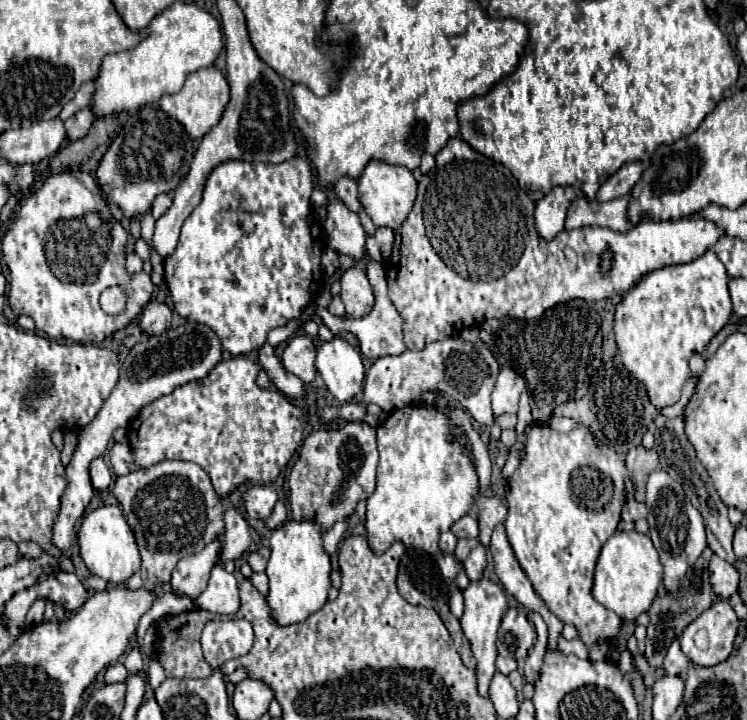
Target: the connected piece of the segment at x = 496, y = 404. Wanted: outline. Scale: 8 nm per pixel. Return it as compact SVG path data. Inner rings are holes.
M501 367L493 389L493 415L517 413L517 401L525 389L525 379L511 367Z

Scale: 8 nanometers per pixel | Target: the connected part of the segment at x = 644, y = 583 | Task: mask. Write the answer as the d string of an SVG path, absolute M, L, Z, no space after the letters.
M617 531L601 549L591 593L595 601L599 601L605 609L617 613L623 621L635 621L649 609L649 603L657 595L661 581L663 567L651 539L637 531Z

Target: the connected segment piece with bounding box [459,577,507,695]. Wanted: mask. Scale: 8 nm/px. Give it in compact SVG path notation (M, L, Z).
M481 577L477 581L471 581L469 587L463 591L465 597L465 611L461 621L461 629L465 633L465 637L471 643L473 655L477 659L477 679L479 679L479 693L487 695L489 689L489 681L495 673L495 657L497 657L497 649L495 649L495 639L497 639L497 629L501 623L501 617L507 611L507 597L505 597L505 589L501 585L495 585L489 577Z

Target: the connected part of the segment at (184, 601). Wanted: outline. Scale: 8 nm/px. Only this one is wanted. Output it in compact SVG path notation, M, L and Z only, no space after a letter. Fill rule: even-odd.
M167 591L163 593L155 603L153 607L141 617L141 623L139 623L139 629L137 629L137 637L143 637L147 627L155 621L155 619L161 619L165 615L175 615L175 613L185 613L185 611L191 611L195 607L193 599L187 597L187 595L179 595L175 591Z

